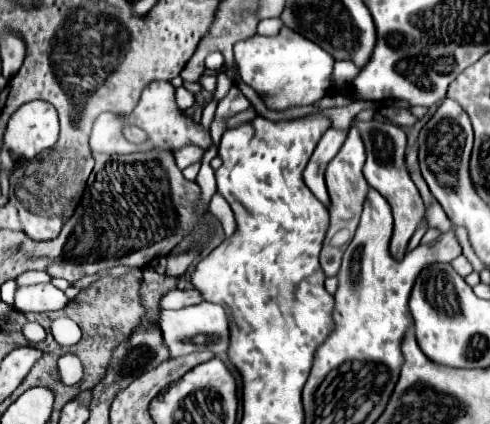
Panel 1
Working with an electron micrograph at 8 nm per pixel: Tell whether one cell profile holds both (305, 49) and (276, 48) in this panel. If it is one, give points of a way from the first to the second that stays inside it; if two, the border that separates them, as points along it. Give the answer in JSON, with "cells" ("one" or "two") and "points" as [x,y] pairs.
{"cells":"one","points":[[290,54]]}

